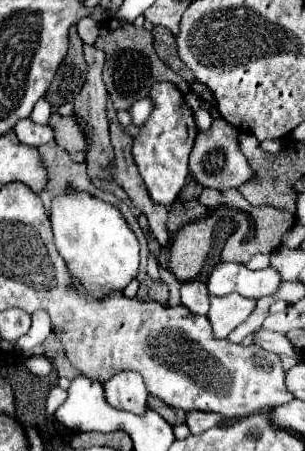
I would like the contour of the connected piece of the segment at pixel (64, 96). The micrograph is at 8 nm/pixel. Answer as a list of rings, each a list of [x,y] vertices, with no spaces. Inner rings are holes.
[[[71,27],[67,57],[61,61],[57,75],[45,93],[45,99],[53,107],[73,101],[85,83],[85,71],[87,71],[87,65],[83,59],[83,41],[77,35],[77,27]]]

